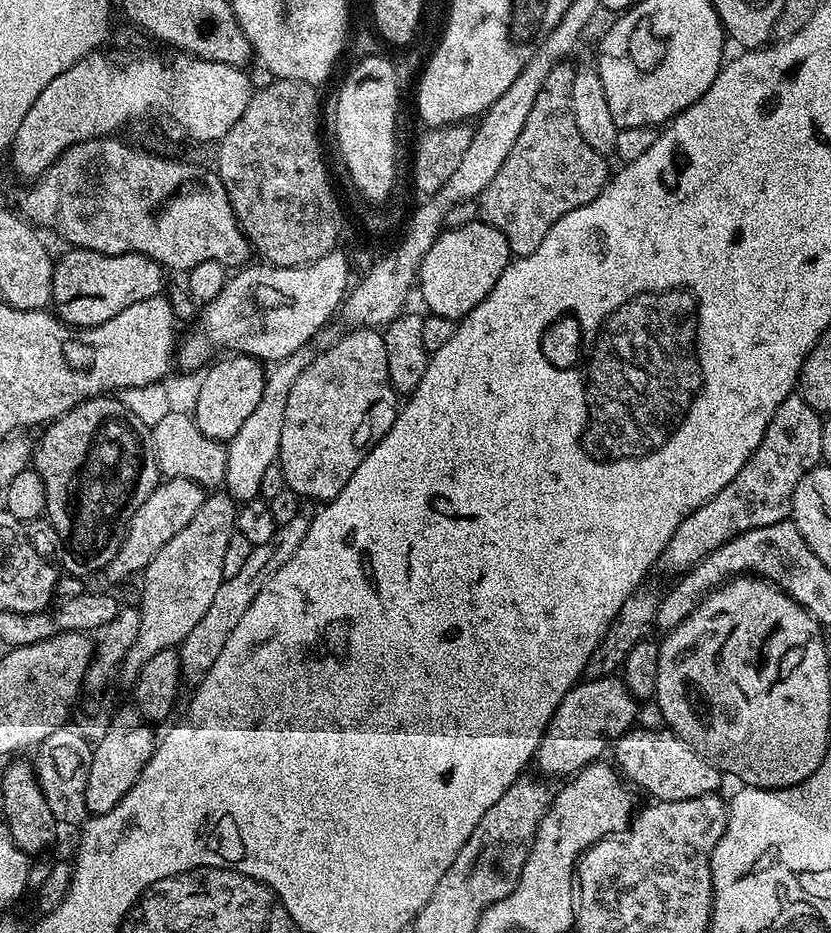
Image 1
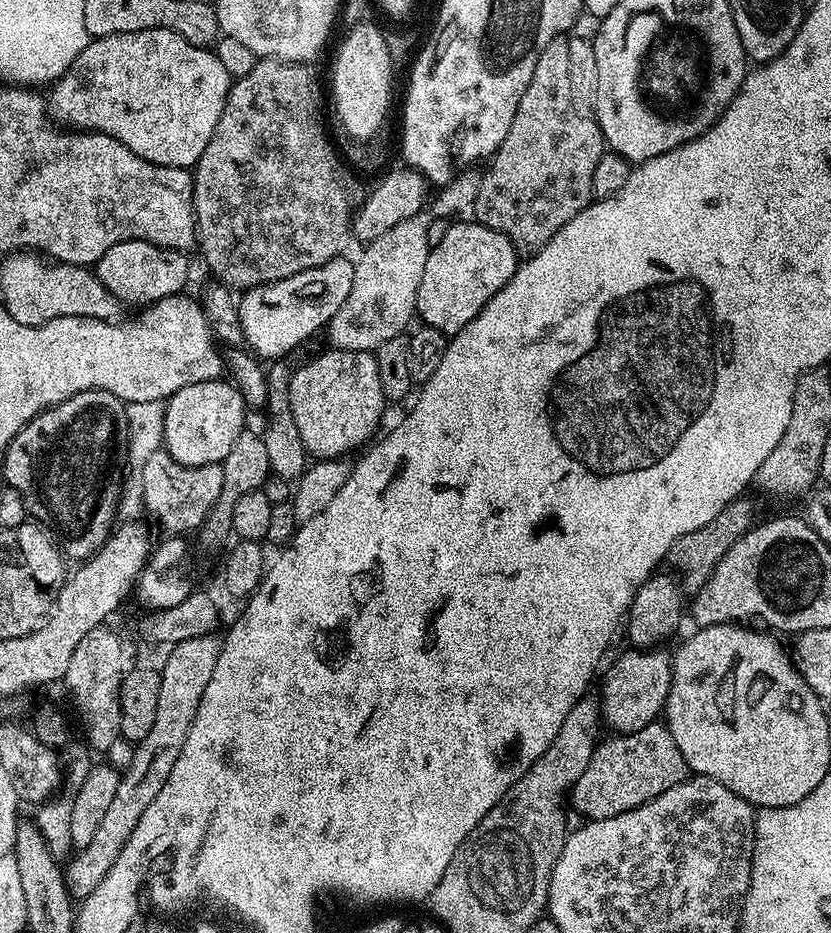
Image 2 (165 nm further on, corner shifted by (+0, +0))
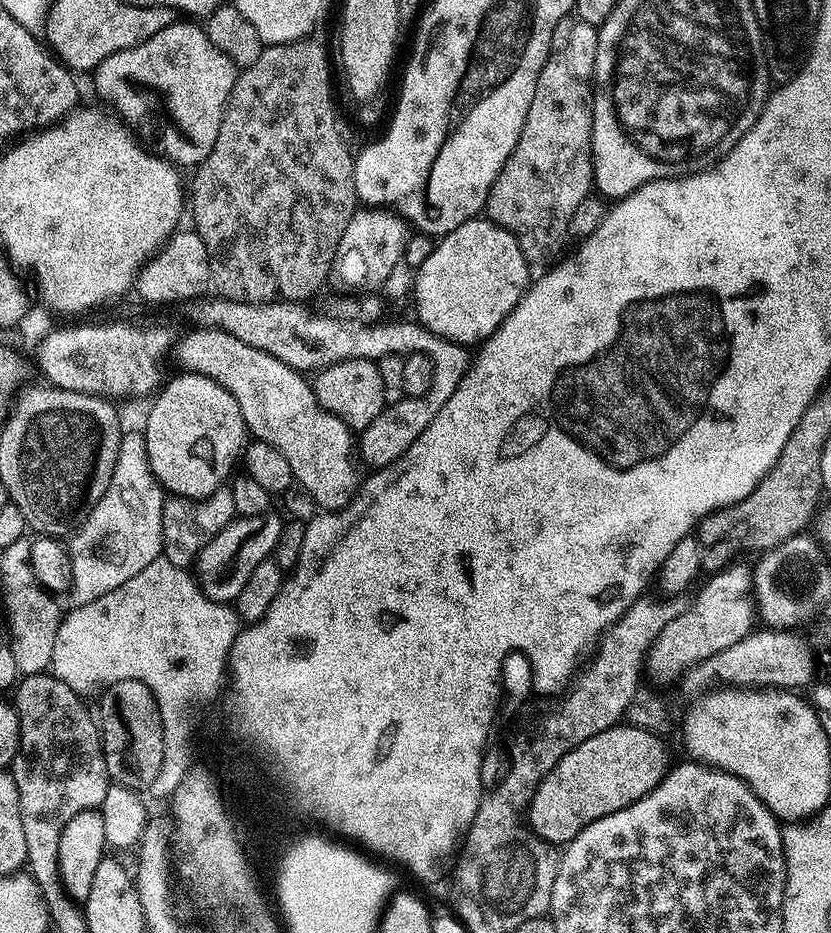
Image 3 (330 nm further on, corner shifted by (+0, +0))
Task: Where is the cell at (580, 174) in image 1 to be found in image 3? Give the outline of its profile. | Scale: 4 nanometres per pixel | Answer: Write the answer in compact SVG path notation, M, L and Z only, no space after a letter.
M566 15L562 18L562 22L558 22L558 26L554 26L552 53L538 74L538 86L534 86L534 98L530 102L530 110L526 110L526 122L522 126L522 134L510 158L502 166L498 178L494 178L494 186L490 186L486 205L487 219L514 234L518 250L522 250L529 266L544 263L547 265L553 259L551 256L563 246L564 240L566 241L570 218L574 218L574 210L578 210L582 198L589 196L594 188L592 178L594 92L585 81L570 71L570 66L566 66L564 53L566 45L570 43L570 30L574 30L575 25L576 20L571 15Z

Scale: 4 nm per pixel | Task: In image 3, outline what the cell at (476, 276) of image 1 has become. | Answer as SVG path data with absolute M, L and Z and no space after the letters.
M487 218L462 222L458 230L447 232L446 235L439 237L433 253L422 262L420 268L415 269L415 319L444 340L465 346L479 345L489 336L494 335L500 323L510 314L510 310L518 306L518 302L530 287L528 272L530 272L530 266L522 250L518 250L518 242L514 234L510 234L505 228Z

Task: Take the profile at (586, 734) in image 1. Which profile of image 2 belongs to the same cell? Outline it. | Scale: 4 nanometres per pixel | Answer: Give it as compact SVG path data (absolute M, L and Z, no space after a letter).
M628 650L609 666L604 676L598 704L603 723L607 727L609 724L616 734L637 732L648 724L657 723L659 716L656 715L665 711L671 685L672 661L667 655L664 657L660 650Z

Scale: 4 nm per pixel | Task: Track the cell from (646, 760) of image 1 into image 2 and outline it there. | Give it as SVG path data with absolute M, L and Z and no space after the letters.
M663 723L648 724L642 730L616 734L613 740L597 743L590 766L570 789L570 804L588 820L614 818L626 810L634 810L689 779L690 769L682 750L674 742Z

